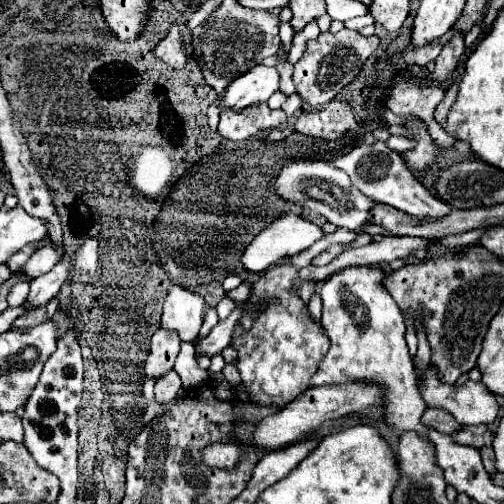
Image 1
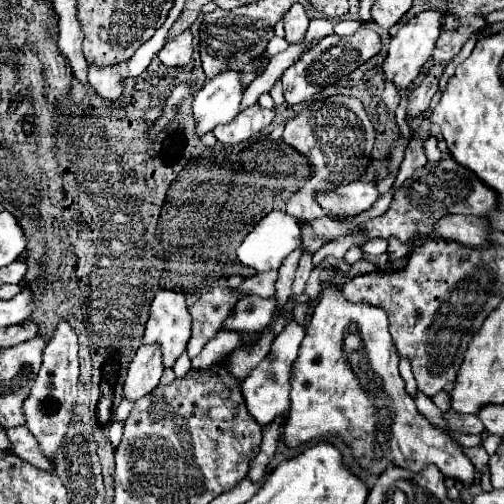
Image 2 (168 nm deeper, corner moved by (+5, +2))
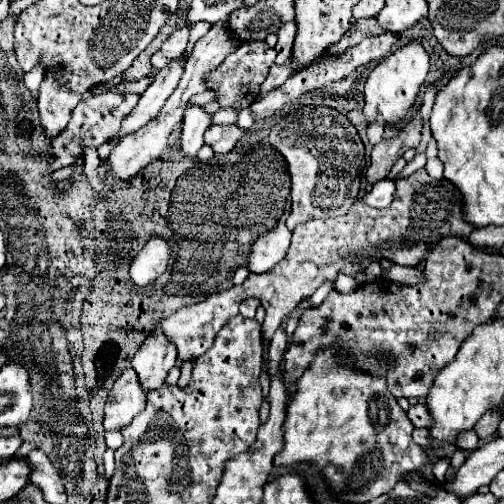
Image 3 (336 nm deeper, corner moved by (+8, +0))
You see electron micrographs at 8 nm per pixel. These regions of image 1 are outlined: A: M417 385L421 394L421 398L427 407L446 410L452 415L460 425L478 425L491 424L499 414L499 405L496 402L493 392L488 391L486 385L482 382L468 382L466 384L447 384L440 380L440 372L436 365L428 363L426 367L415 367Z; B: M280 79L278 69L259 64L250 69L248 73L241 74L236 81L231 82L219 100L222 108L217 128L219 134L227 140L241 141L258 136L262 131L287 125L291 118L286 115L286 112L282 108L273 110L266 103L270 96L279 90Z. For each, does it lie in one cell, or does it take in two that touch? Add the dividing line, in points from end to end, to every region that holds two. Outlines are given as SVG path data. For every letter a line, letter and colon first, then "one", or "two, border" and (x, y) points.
A: one
B: two, border (265, 102), (261, 101), (253, 105), (247, 105), (241, 109), (228, 107), (222, 110)

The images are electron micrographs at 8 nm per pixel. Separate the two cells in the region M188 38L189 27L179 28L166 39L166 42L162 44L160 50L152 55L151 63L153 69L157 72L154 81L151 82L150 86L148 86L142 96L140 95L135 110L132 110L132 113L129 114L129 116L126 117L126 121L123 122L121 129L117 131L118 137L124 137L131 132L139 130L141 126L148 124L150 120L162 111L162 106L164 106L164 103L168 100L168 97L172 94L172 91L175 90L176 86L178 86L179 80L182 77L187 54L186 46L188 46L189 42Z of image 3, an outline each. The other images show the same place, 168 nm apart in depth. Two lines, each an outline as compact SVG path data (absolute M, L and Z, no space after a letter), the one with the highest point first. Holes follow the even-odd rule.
M189 27L175 30L172 35L162 44L160 50L152 55L151 63L157 72L171 64L173 60L186 56L186 46L189 42Z
M186 56L180 57L162 70L157 71L154 81L151 82L142 96L140 95L135 110L132 110L132 113L123 122L121 129L117 131L118 137L124 137L139 130L141 126L148 124L162 111L162 106L179 84L185 61Z

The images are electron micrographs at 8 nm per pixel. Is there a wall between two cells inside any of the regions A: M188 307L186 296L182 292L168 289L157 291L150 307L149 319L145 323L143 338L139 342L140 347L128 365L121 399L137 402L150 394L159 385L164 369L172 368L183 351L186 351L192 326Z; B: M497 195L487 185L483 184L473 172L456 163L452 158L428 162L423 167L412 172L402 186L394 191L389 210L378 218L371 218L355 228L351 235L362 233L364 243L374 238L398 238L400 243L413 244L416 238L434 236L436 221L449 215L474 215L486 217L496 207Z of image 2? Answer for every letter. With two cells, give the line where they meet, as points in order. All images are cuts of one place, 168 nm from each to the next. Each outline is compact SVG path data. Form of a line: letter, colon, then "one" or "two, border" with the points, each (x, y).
A: two, border (140, 345), (154, 344), (159, 349), (160, 362), (164, 368)
B: one

